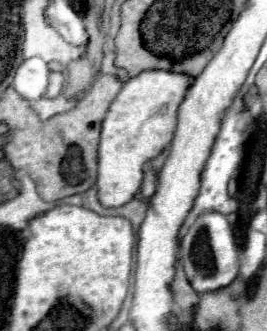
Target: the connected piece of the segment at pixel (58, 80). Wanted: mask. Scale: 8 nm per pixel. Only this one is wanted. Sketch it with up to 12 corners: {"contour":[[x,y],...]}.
{"contour":[[60,72],[50,74],[46,98],[62,92],[64,80]]}

